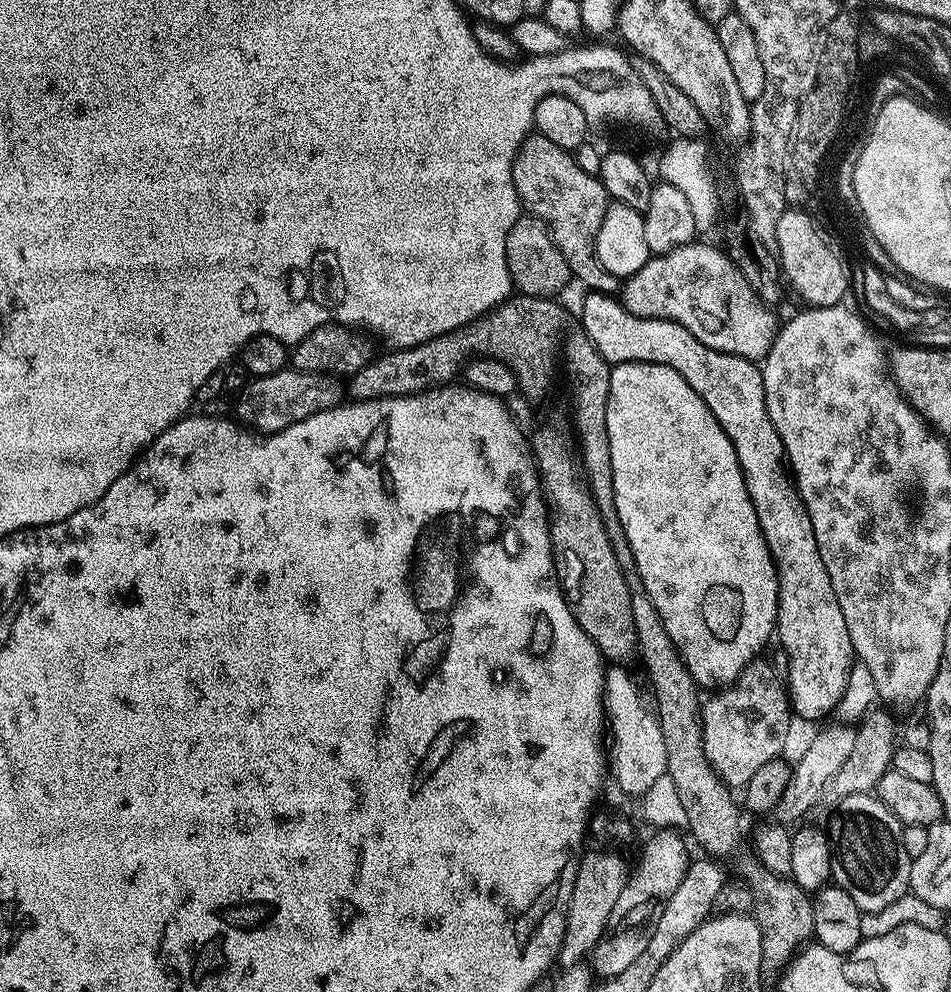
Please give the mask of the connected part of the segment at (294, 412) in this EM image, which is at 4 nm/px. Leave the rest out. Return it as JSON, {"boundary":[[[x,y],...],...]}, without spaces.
{"boundary":[[[291,366],[278,374],[257,376],[247,382],[249,384],[236,396],[234,416],[243,427],[257,434],[286,430],[286,426],[294,426],[294,422],[302,422],[302,418],[310,418],[310,414],[335,408],[342,400],[342,384],[337,377],[297,372]]]}

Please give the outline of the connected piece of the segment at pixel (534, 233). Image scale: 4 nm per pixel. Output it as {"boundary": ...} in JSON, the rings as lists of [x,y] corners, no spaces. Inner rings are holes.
{"boundary":[[[531,214],[520,215],[514,222],[514,226],[510,226],[510,234],[506,234],[506,266],[510,270],[513,289],[521,296],[556,298],[572,280],[570,266],[566,262],[566,258],[562,258],[562,250],[554,242],[552,231],[544,221]]]}

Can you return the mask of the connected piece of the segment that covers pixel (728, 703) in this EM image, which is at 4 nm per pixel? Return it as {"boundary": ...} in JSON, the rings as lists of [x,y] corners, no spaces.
{"boundary":[[[757,658],[735,683],[719,689],[700,709],[702,746],[710,766],[721,780],[733,790],[743,789],[766,762],[777,759],[788,744],[792,732],[790,692],[780,676],[764,661]]]}

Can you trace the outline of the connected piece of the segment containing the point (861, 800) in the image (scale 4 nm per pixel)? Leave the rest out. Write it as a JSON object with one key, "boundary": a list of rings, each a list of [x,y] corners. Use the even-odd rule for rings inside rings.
{"boundary":[[[850,794],[834,805],[832,821],[826,824],[832,843],[832,880],[846,890],[861,912],[882,910],[890,902],[909,895],[912,859],[902,846],[904,825],[875,794]]]}

